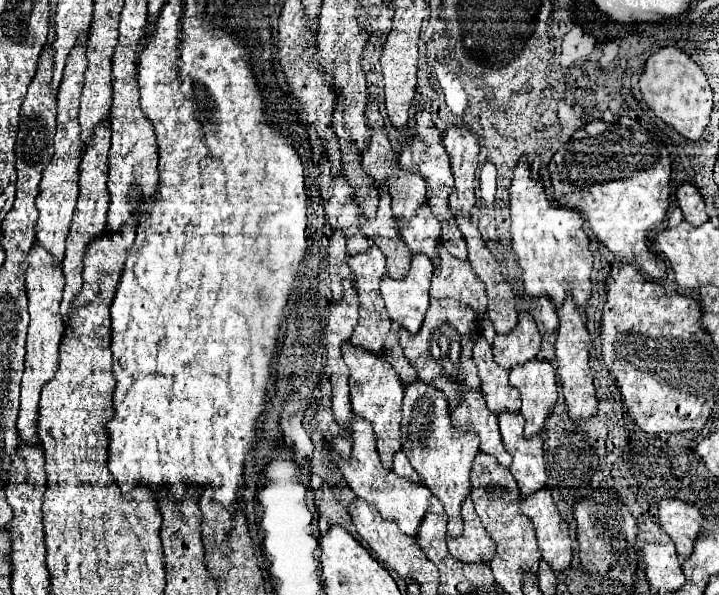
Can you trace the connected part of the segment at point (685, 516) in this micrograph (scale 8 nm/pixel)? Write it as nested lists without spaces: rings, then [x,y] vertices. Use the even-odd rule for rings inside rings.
[[[665,498],[659,504],[659,520],[663,530],[671,536],[677,554],[687,558],[693,552],[695,540],[703,530],[703,516],[695,506],[677,498]]]

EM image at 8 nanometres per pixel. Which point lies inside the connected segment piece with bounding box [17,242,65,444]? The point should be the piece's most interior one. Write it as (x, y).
(44, 281)

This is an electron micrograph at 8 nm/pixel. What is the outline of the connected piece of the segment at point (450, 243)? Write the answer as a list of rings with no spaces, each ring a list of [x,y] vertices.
[[[457,238],[457,240],[443,240],[445,248],[449,250],[449,254],[453,254],[455,258],[459,260],[467,260],[467,246],[465,246],[465,240],[463,238]]]

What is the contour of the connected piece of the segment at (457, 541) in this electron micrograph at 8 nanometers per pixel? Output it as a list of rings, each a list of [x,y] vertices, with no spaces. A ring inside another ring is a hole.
[[[465,498],[465,504],[461,506],[461,516],[463,516],[463,534],[459,538],[447,536],[447,548],[449,552],[461,560],[463,564],[483,564],[485,560],[491,560],[495,554],[495,542],[493,538],[485,532],[471,498]]]

